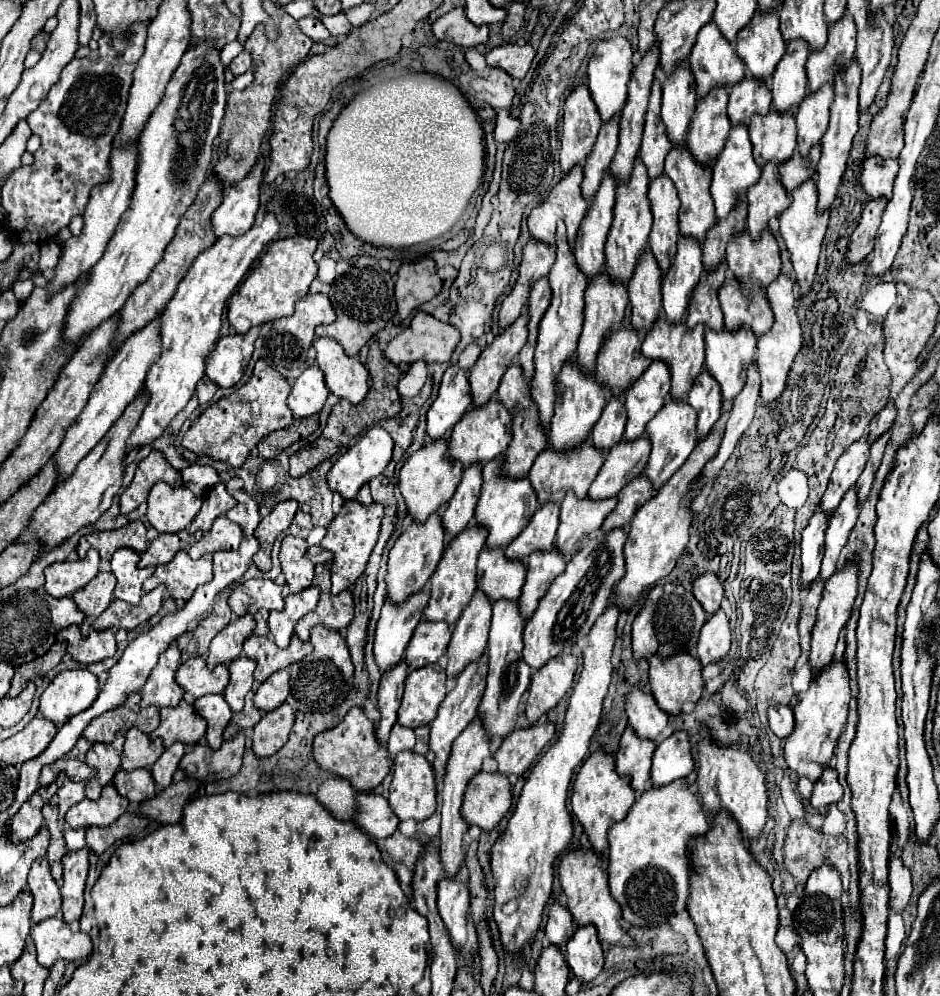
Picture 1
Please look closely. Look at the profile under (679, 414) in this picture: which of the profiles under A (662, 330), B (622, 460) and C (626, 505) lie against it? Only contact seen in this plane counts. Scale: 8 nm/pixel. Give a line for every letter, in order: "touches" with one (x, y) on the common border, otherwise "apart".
A: touches (676, 398)
B: touches (649, 453)
C: touches (649, 482)

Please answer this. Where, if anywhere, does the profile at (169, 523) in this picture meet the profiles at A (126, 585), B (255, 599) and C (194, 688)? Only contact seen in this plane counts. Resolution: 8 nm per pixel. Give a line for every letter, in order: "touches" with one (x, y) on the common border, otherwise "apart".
A: apart
B: apart
C: apart

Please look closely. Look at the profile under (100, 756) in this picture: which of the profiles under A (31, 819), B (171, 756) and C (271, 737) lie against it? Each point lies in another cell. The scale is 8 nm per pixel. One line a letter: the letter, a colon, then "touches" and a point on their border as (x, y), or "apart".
A: apart
B: apart
C: apart

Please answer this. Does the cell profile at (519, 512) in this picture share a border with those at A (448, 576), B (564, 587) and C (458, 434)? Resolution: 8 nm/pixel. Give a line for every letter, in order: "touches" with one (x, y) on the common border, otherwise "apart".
A: touches (485, 530)
B: apart
C: touches (492, 460)

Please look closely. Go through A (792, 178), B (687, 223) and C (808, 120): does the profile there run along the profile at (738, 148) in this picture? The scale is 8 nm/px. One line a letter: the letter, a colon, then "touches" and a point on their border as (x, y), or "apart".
A: apart
B: touches (711, 195)
C: apart

